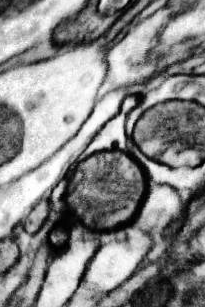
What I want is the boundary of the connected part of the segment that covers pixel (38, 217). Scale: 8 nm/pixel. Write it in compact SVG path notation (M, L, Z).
M42 201L42 203L38 203L34 209L32 209L32 213L28 215L28 219L26 219L26 231L32 235L32 233L36 233L40 227L42 227L42 223L46 221L46 215L48 215L48 211L50 211L50 207L48 207L48 201Z

